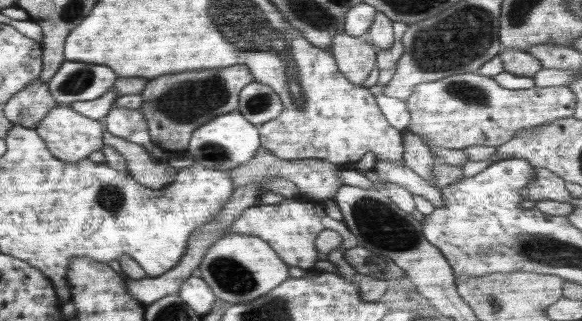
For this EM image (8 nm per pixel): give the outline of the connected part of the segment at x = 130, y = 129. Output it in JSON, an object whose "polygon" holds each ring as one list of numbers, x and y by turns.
{"polygon":[[111,107,102,121,108,134,119,136,129,142,139,142,142,146,151,146,149,127,139,109]]}

